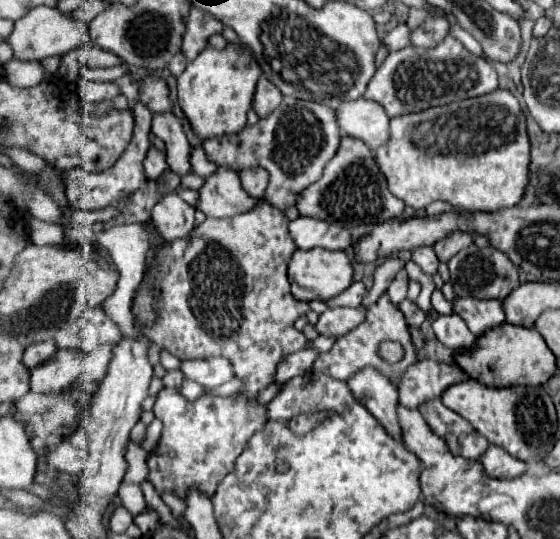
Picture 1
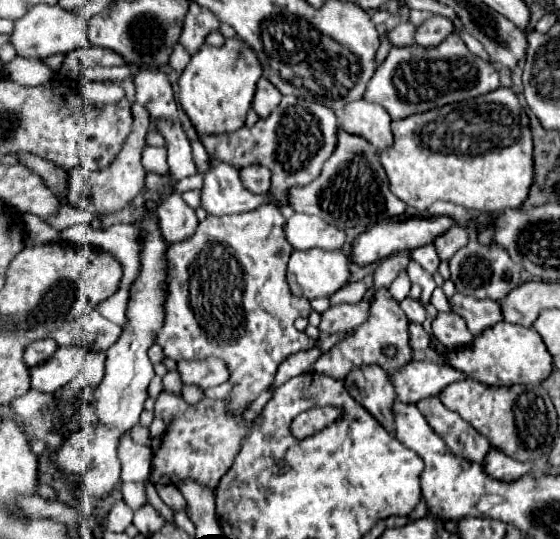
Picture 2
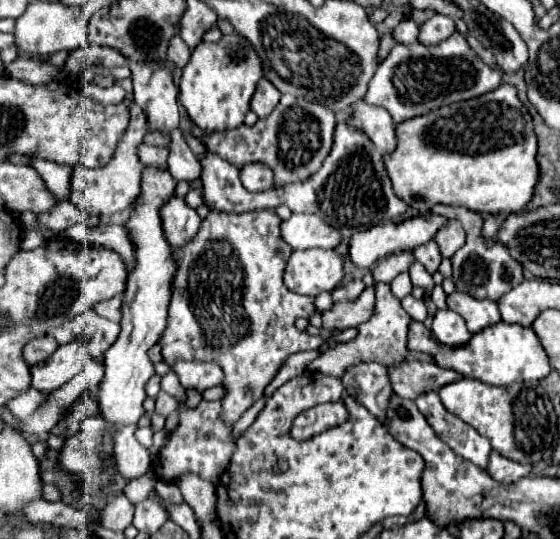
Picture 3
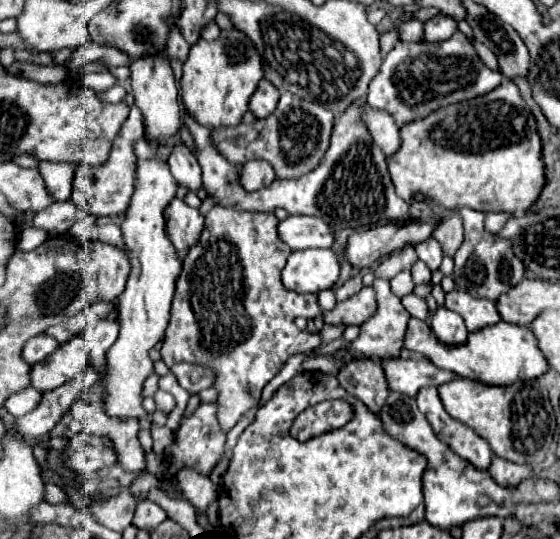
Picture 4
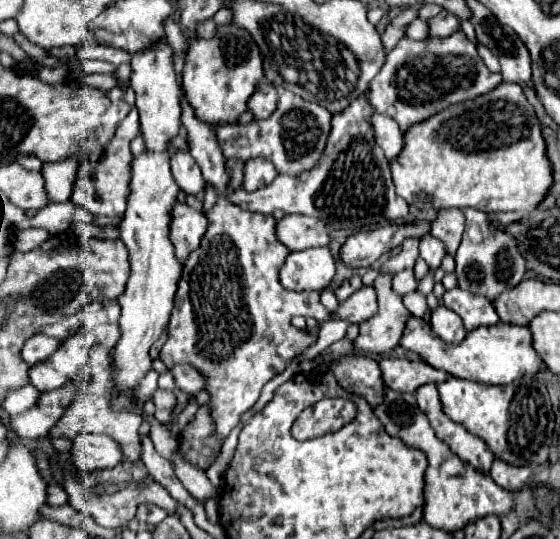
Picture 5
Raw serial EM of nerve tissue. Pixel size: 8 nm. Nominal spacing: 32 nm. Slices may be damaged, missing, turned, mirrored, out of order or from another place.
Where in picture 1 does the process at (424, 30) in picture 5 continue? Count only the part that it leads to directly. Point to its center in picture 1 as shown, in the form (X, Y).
(399, 38)

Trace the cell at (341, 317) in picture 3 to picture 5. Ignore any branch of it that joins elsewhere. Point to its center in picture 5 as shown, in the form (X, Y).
(363, 305)

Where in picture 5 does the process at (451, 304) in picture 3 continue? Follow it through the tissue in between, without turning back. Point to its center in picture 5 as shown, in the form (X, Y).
(476, 312)

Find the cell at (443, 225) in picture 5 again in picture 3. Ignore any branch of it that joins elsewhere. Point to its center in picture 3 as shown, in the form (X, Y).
(452, 238)

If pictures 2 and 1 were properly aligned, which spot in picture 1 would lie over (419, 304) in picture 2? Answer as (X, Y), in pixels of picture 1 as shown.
(419, 304)

